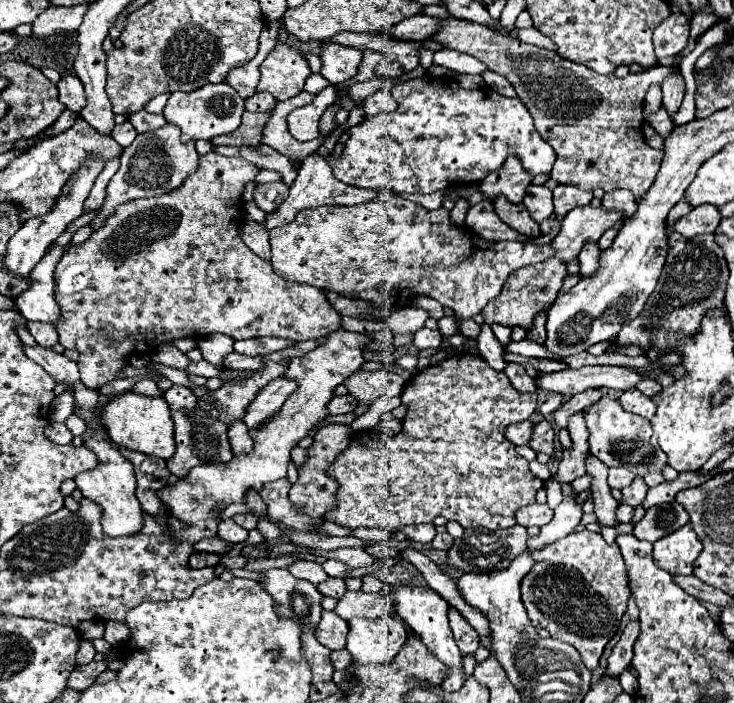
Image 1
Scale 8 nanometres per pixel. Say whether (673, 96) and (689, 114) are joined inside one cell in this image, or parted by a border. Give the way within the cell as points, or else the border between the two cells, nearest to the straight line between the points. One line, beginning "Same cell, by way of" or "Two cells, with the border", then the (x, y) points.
Two cells, with the border (671, 117), (674, 117), (674, 114), (676, 114), (676, 112), (680, 110), (680, 106), (682, 105), (685, 96)

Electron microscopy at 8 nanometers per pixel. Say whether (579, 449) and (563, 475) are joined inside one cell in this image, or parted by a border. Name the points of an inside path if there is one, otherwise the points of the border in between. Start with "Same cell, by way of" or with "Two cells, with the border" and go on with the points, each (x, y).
Same cell, by way of (573, 462)

